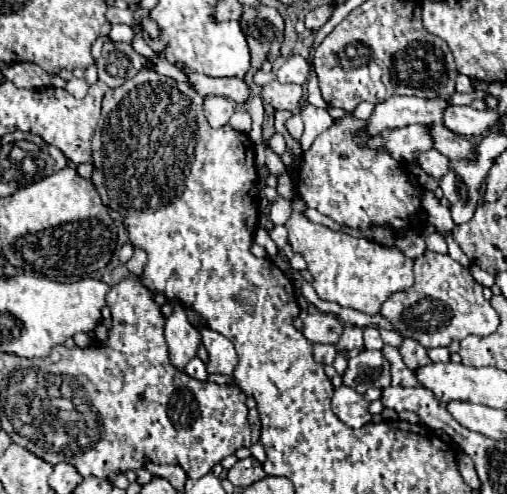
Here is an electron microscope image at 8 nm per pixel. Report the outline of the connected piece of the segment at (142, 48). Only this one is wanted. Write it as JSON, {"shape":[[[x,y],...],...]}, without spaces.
{"shape":[[[138,34],[138,36],[136,36],[136,40],[132,42],[132,48],[134,48],[134,50],[140,54],[140,56],[144,56],[144,58],[148,60],[148,66],[152,68],[152,64],[156,62],[156,58],[158,58],[158,56],[156,56],[156,52],[152,52],[152,48],[150,48],[150,46],[144,42],[142,34]]]}

